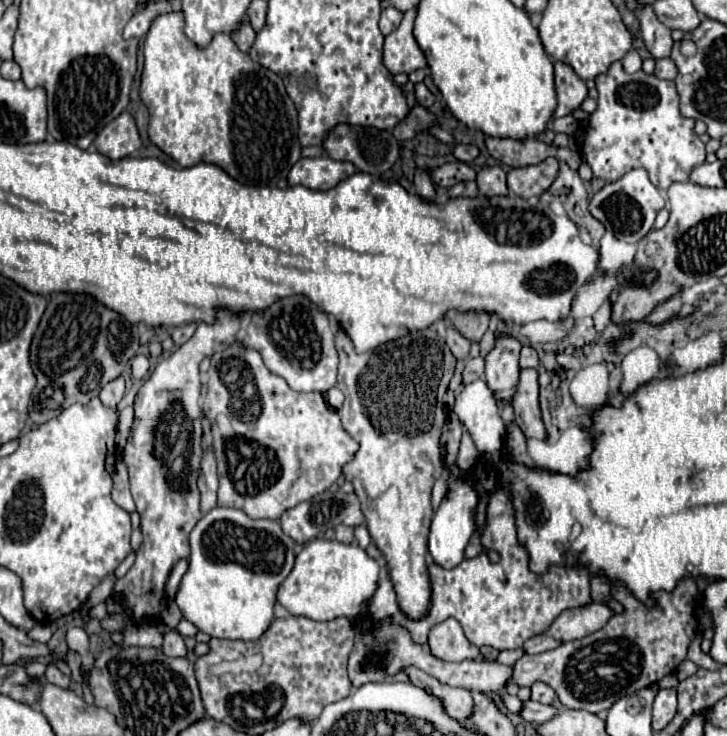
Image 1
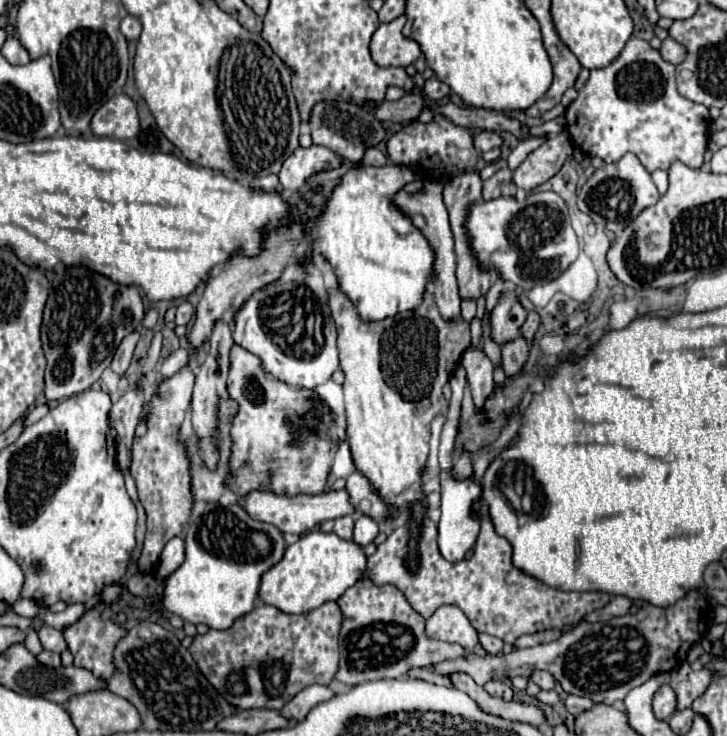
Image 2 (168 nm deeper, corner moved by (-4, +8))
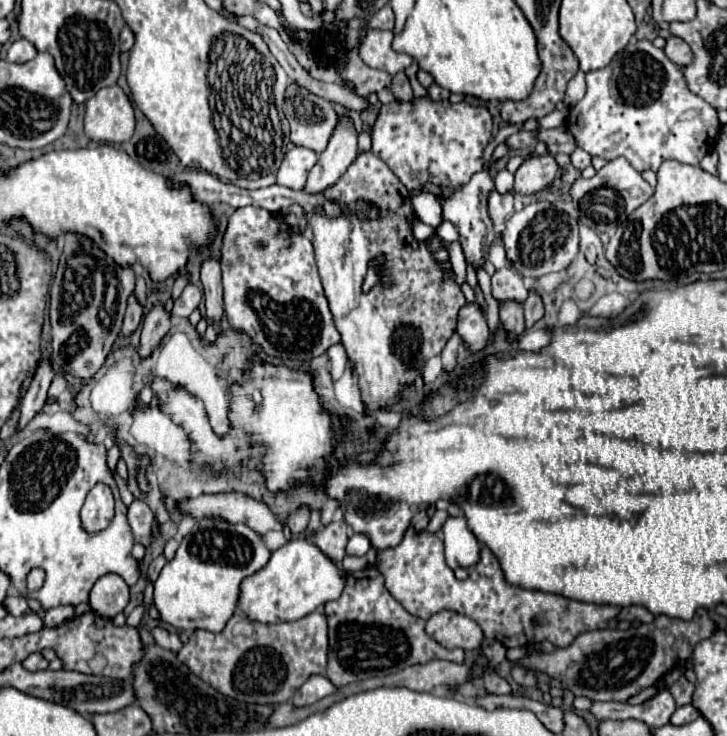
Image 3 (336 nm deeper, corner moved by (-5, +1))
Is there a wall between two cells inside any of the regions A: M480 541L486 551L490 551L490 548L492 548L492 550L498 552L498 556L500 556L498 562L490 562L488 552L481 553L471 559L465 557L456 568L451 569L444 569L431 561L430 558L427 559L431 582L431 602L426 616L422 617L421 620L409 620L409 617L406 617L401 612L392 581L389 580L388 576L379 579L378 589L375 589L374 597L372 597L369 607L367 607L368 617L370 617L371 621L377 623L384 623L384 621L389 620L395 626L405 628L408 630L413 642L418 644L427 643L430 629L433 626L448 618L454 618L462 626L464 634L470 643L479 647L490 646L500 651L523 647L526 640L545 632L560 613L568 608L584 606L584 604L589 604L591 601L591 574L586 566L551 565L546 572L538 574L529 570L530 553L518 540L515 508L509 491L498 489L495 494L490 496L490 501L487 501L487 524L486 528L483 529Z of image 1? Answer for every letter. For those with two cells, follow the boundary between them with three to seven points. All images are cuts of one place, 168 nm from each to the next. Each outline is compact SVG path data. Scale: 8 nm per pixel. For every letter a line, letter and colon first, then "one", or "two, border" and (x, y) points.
A: one

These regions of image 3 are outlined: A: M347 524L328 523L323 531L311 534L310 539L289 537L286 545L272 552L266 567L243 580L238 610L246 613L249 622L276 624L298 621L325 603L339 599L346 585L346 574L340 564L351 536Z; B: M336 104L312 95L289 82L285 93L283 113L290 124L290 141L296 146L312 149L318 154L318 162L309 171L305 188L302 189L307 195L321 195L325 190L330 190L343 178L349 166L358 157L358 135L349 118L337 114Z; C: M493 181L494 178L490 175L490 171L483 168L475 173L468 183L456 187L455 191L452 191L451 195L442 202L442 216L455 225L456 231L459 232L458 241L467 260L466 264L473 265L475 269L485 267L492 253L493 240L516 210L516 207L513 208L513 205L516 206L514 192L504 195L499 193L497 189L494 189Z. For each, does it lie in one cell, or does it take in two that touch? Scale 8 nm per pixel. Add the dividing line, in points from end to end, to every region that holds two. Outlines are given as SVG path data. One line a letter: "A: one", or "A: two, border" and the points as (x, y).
A: two, border (310, 538), (324, 552), (339, 564)
B: two, border (339, 115), (333, 134), (328, 140), (326, 147), (318, 154)
C: two, border (493, 189), (487, 198), (487, 214), (492, 225), (498, 231)

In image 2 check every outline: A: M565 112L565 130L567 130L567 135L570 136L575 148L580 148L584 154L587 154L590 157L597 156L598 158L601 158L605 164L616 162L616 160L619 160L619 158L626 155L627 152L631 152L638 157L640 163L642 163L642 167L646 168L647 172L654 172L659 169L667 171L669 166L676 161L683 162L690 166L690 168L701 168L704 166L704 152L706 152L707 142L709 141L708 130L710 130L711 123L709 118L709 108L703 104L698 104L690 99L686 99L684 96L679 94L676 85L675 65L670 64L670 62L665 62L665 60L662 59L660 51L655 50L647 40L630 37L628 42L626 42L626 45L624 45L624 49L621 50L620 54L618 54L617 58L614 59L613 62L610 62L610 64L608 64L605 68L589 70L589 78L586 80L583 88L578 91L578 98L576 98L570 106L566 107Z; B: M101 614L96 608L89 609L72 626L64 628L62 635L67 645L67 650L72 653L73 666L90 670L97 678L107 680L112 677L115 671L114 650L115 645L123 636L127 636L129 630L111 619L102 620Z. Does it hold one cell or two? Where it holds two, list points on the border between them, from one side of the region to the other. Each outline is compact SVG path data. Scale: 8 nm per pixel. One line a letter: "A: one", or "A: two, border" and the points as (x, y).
A: one
B: one

